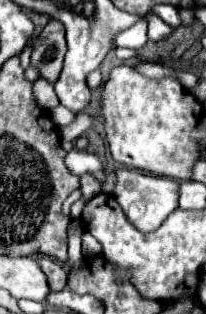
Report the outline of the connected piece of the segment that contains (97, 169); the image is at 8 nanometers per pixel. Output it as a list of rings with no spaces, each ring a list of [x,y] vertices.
[[[71,149],[65,157],[65,165],[71,169],[71,173],[75,175],[83,175],[83,173],[93,173],[97,177],[97,181],[101,183],[105,179],[105,173],[103,173],[103,165],[101,161],[97,159],[97,155],[89,153],[89,151],[81,151],[81,149]]]

